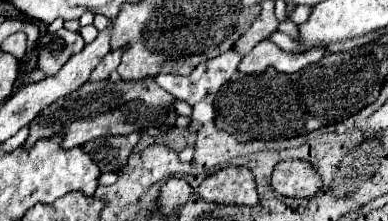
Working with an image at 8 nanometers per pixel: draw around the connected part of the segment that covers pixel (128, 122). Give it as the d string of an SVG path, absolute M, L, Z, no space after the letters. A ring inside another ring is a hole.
M146 77L146 85L142 87L140 81L120 81L120 85L106 83L84 83L74 93L54 101L42 113L30 121L30 133L22 147L32 147L40 139L48 139L54 135L62 135L62 149L72 149L76 145L82 145L96 137L106 135L128 135L128 133L148 133L148 135L160 135L174 129L176 113L172 111L172 105L176 99L172 95L166 95L156 83L154 77Z

